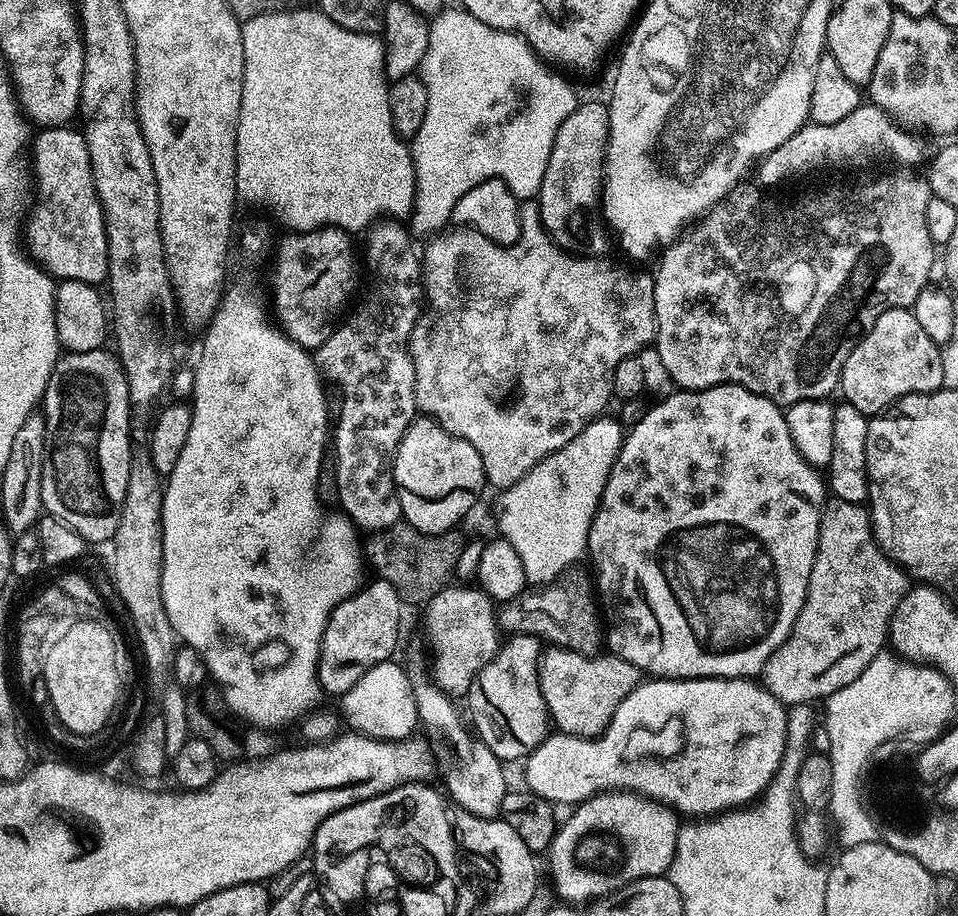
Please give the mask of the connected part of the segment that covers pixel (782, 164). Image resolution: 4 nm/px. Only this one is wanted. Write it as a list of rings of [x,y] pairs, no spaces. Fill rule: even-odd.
[[[862,102],[853,112],[846,114],[846,118],[842,118],[838,122],[830,122],[829,124],[809,122],[794,134],[790,134],[790,138],[786,138],[786,142],[782,142],[782,146],[778,146],[778,150],[768,153],[759,161],[758,168],[760,167],[761,180],[759,183],[761,185],[780,184],[783,180],[798,175],[799,172],[808,172],[811,168],[818,167],[819,164],[848,164],[851,160],[860,160],[863,156],[880,156],[883,152],[888,156],[893,156],[896,160],[901,160],[904,163],[901,165],[912,166],[915,165],[912,163],[920,156],[920,144],[915,138],[917,139],[911,131],[890,122],[888,113],[882,111],[877,104]]]

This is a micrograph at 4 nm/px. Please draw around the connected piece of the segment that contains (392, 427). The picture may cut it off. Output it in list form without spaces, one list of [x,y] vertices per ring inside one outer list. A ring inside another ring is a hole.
[[[384,218],[379,222],[373,223],[367,229],[366,237],[368,236],[368,245],[364,248],[364,256],[368,259],[368,268],[372,271],[372,281],[368,284],[368,293],[364,296],[364,301],[356,308],[356,313],[339,326],[333,327],[330,338],[326,338],[326,342],[322,342],[322,346],[315,349],[314,359],[316,362],[316,369],[320,371],[321,377],[329,385],[337,384],[340,387],[340,421],[335,421],[334,424],[334,444],[336,440],[336,461],[334,467],[336,469],[336,486],[334,489],[335,495],[340,495],[339,507],[342,509],[345,516],[356,525],[357,529],[368,531],[368,534],[375,534],[377,532],[385,532],[388,528],[392,528],[401,519],[400,505],[394,499],[394,493],[397,489],[396,481],[392,478],[392,463],[396,457],[398,446],[402,442],[402,438],[406,434],[406,430],[416,419],[418,409],[416,406],[416,391],[414,390],[414,362],[412,356],[408,353],[408,339],[412,336],[412,331],[416,325],[417,320],[420,319],[422,311],[421,301],[425,299],[424,285],[422,283],[422,256],[419,251],[415,252],[412,249],[414,237],[407,227],[401,221],[395,218]]]

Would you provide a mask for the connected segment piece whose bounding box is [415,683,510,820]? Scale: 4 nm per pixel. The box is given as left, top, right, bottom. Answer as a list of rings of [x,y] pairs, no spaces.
[[[425,684],[415,685],[416,715],[423,723],[425,720],[434,731],[441,732],[456,751],[456,765],[448,772],[448,788],[446,787],[451,803],[459,811],[469,812],[478,818],[497,819],[502,810],[502,798],[510,791],[510,784],[504,777],[505,765],[467,727],[464,729],[460,725],[460,716],[452,705],[455,704],[453,697],[446,695],[441,688]]]

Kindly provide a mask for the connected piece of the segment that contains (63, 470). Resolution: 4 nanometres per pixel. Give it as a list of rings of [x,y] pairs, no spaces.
[[[103,347],[89,352],[69,351],[56,361],[44,391],[42,415],[46,426],[46,472],[42,478],[43,511],[69,524],[85,542],[111,541],[118,530],[122,506],[126,502],[126,482],[130,482],[132,434],[128,380],[119,359]]]

